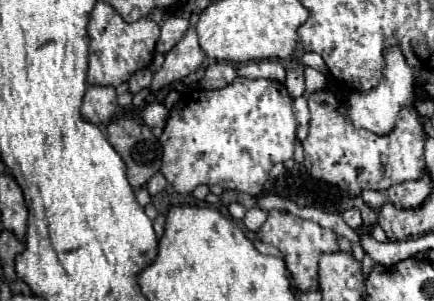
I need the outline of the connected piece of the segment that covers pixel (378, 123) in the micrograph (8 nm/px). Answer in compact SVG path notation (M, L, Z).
M393 45L385 49L385 71L379 85L367 93L353 93L349 97L349 117L353 119L353 123L357 123L357 127L365 127L373 133L387 135L393 129L393 123L397 121L397 113L401 111L401 107L411 105L413 97L415 97L413 95L413 69L405 61L401 49Z

